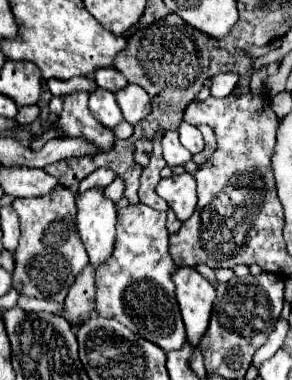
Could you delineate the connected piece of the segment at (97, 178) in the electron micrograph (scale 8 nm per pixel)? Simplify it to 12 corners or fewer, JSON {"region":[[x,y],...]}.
{"region":[[100,167],[80,181],[80,191],[106,187],[116,179],[112,169]]}

